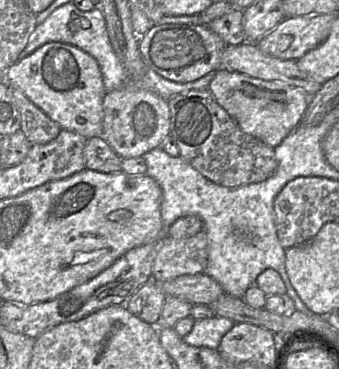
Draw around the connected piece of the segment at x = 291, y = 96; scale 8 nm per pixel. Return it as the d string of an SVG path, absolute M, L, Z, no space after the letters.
M225 68L216 70L209 89L216 102L244 133L273 148L281 144L300 123L310 98L303 90L284 82L266 81Z

